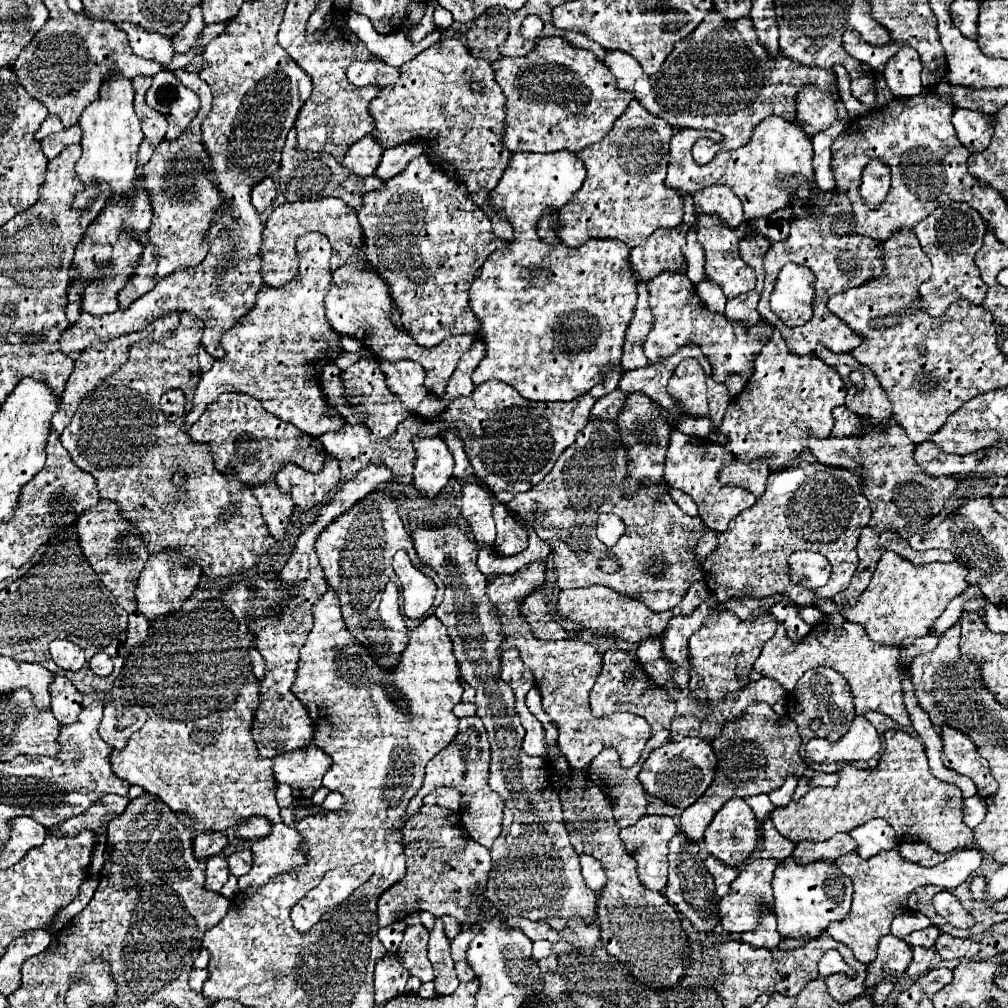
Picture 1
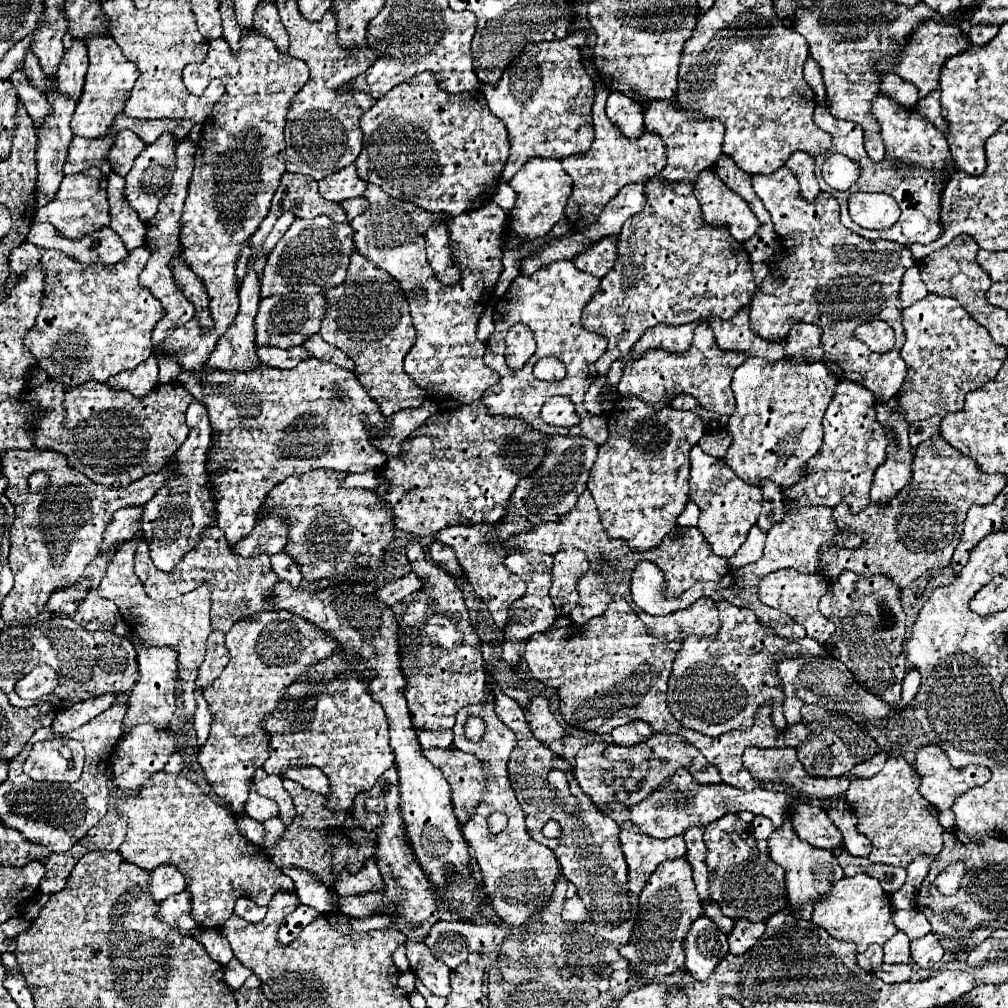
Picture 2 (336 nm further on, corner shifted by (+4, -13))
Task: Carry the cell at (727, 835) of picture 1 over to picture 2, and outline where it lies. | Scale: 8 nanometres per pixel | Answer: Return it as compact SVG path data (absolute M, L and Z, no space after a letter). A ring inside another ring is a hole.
M725 814L705 828L703 840L707 844L709 866L709 894L729 918L747 918L751 922L767 920L771 914L785 908L785 878L779 864L759 854L753 826L745 824L737 814Z

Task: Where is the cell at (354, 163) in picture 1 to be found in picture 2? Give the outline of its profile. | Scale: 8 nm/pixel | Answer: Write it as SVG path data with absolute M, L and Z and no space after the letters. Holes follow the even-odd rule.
M351 164L345 170L339 170L337 174L329 174L329 178L323 178L319 182L319 192L325 200L331 202L343 202L347 198L361 196L367 190L367 182L359 178L357 168Z

